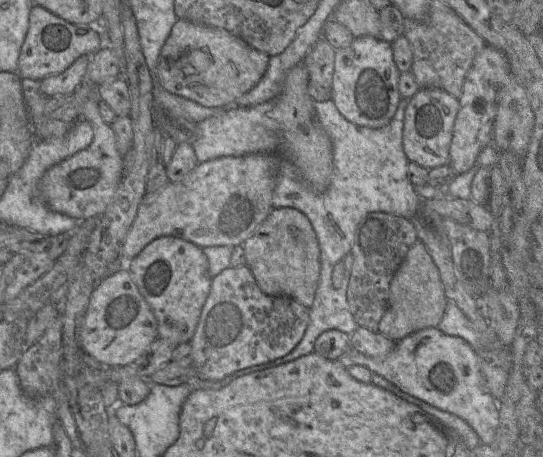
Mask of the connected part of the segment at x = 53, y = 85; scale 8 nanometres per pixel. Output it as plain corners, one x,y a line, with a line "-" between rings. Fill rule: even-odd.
82,55
65,71
40,80
41,91
47,96
74,92
86,79
90,58
91,55

